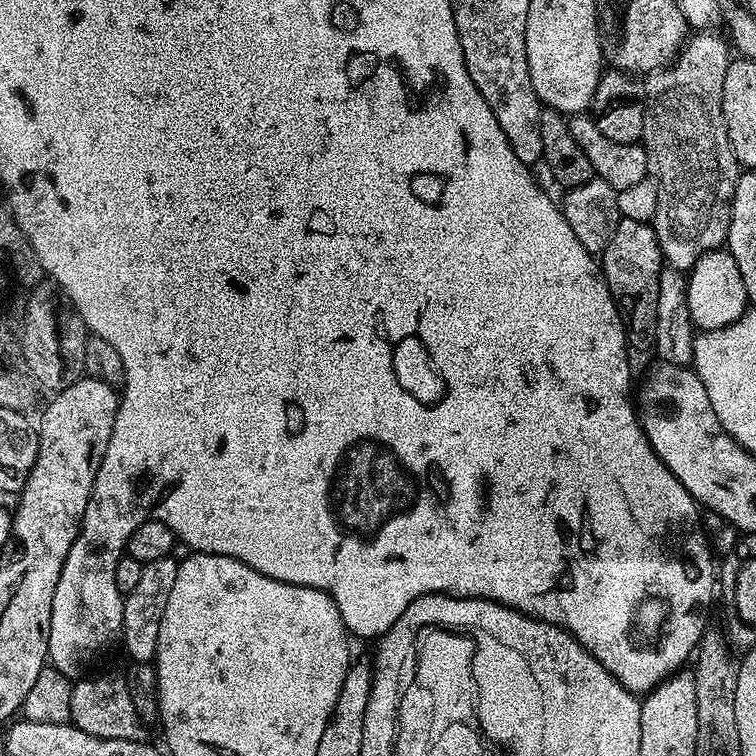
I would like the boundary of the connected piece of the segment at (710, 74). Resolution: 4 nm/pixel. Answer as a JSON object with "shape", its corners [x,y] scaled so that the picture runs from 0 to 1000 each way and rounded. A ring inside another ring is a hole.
{"shape":[[[926,40],[919,45],[911,46],[905,62],[899,66],[898,74],[888,85],[874,90],[873,94],[861,97],[852,111],[852,177],[849,189],[854,198],[854,209],[857,210],[857,231],[861,237],[870,241],[870,278],[860,295],[868,303],[868,313],[885,354],[914,357],[923,347],[923,341],[929,341],[929,336],[943,333],[962,319],[968,263],[971,262],[974,242],[981,226],[979,217],[971,209],[971,198],[966,193],[966,183],[963,181],[960,161],[958,160],[958,147],[955,146],[955,108],[960,103],[960,93],[966,83],[966,73],[963,74],[966,58],[956,46],[952,49],[946,48],[947,45],[942,40]]]}

